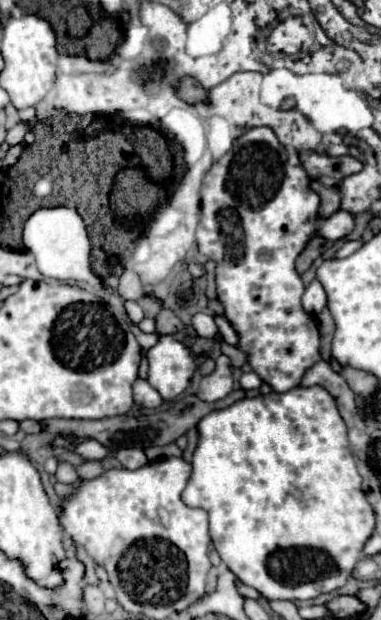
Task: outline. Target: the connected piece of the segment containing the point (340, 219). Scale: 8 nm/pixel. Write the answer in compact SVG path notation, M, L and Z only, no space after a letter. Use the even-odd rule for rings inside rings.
M339 209L329 219L321 221L317 233L321 237L329 239L329 241L337 241L337 239L349 235L353 229L355 229L355 217L353 217L353 213L345 213L343 209Z

